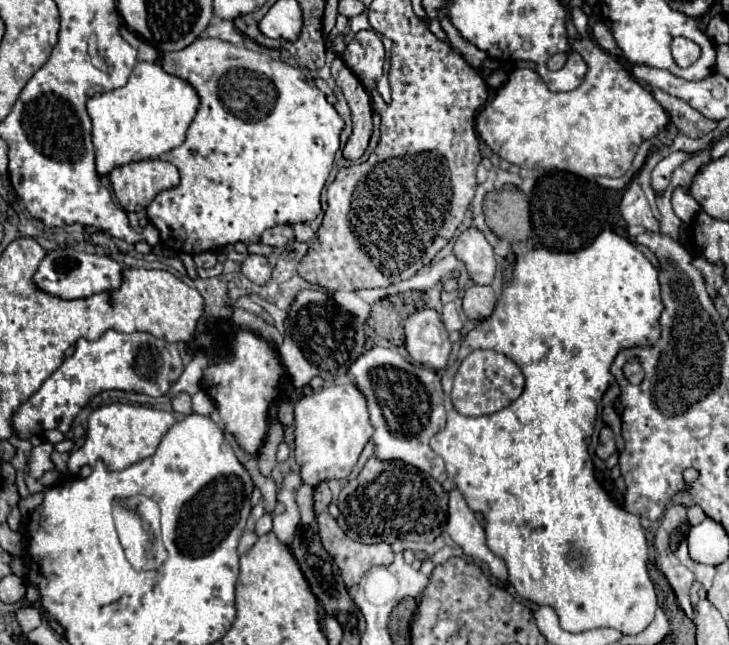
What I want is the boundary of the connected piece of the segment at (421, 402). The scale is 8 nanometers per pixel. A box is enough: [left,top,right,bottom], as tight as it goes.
[349,348,445,480]

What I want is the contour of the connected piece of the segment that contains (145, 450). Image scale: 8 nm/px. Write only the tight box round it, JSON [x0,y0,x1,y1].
[67,404,175,476]

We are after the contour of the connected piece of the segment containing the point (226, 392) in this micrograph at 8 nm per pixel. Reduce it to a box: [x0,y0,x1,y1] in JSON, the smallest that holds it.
[203,330,283,456]

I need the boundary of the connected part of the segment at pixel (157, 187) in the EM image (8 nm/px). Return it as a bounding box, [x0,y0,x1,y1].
[111,160,179,212]

